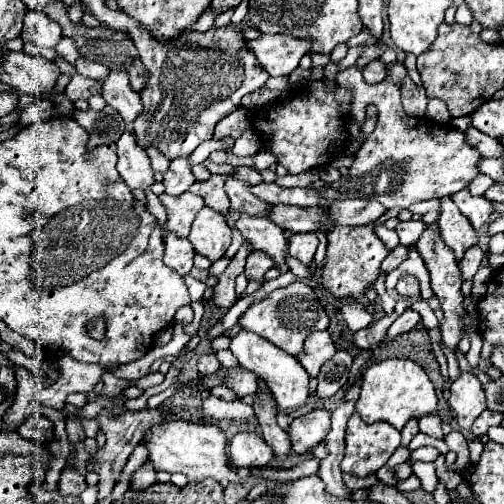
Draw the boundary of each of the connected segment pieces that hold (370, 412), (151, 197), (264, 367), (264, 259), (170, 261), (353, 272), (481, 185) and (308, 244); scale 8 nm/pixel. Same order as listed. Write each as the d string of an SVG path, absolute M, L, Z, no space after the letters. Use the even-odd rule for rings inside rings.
M386 359L380 363L370 365L362 373L362 385L360 385L360 399L356 401L356 413L366 423L376 421L388 421L398 431L408 423L412 417L422 417L436 411L436 393L434 387L426 375L426 371L410 361L410 359Z
M148 189L148 191L144 191L146 193L146 207L148 207L148 211L158 219L158 223L164 227L164 223L166 223L166 209L164 209L164 205L160 203L160 199Z
M240 329L236 335L230 335L230 347L228 347L234 357L238 359L238 363L256 373L260 379L264 379L276 399L278 409L282 411L292 411L296 407L302 407L308 399L308 373L304 371L304 367L296 361L296 357L288 355L286 351L278 349L276 345L272 345L270 341L266 341L264 337L258 337L254 333L248 333L244 329Z
M254 249L254 251L248 255L246 271L244 271L244 273L246 273L248 279L262 279L264 273L266 273L270 267L274 267L272 259L268 259L268 255L264 255L264 253L260 253L260 251Z
M168 233L166 237L166 251L164 251L164 263L180 273L182 277L190 273L192 259L194 259L194 247L188 239L180 239L178 235Z
M370 225L362 227L334 227L328 231L328 249L322 267L322 287L330 291L336 299L348 299L364 295L364 291L374 285L378 275L382 273L380 265L386 259L388 249L378 239Z
M476 175L474 181L468 183L468 189L472 195L484 195L488 187L492 187L492 179L488 179L486 175Z
M314 233L290 235L290 255L300 259L304 265L310 265L316 247L318 247L318 237Z

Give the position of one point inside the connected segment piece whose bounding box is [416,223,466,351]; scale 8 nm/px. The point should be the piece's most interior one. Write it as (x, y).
(445, 280)

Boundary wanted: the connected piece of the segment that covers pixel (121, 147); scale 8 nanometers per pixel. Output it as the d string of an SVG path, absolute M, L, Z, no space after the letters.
M130 131L118 141L118 173L130 189L148 189L154 183L150 159Z

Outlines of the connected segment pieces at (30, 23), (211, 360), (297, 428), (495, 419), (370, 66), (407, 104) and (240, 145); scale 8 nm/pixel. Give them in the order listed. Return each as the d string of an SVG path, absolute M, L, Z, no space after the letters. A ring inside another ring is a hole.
M28 9L26 17L24 17L22 37L30 39L34 45L54 49L58 45L58 41L62 39L62 27L56 21L48 19L48 15L44 15L44 11Z
M214 353L202 355L202 357L198 359L198 373L200 373L200 375L212 375L212 373L216 373L218 369L220 369L220 361L216 359Z
M314 409L308 415L294 419L288 429L292 449L296 453L306 453L308 449L320 445L328 435L328 427L330 427L330 413L326 409Z
M486 409L486 411L482 411L478 417L476 417L476 421L472 423L472 435L478 439L478 437L482 437L482 435L486 435L486 431L492 427L492 425L500 425L500 421L502 421L502 415L500 413L494 413L494 411L490 411L490 409Z
M377 58L368 63L363 68L363 78L366 83L370 83L370 85L376 85L376 83L382 83L388 75L388 71L386 71L386 65L382 63L382 61Z
M410 77L402 81L402 107L410 117L424 117L426 115L428 97L422 85L414 85Z
M249 129L245 131L238 139L232 148L232 153L237 157L252 156L260 148L261 139L256 131Z

